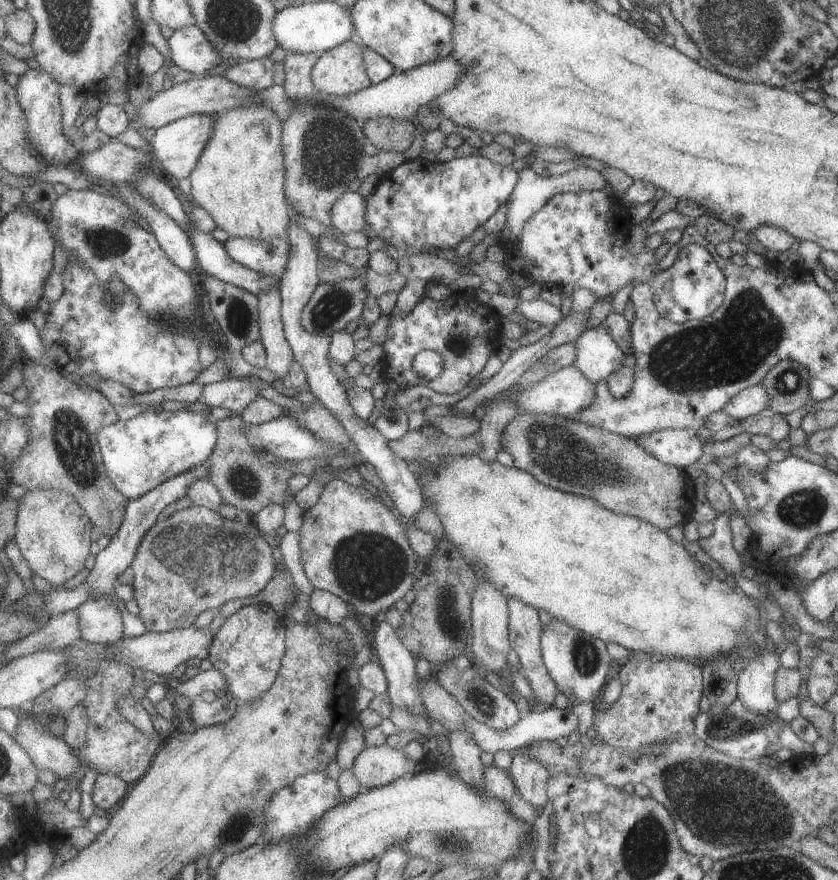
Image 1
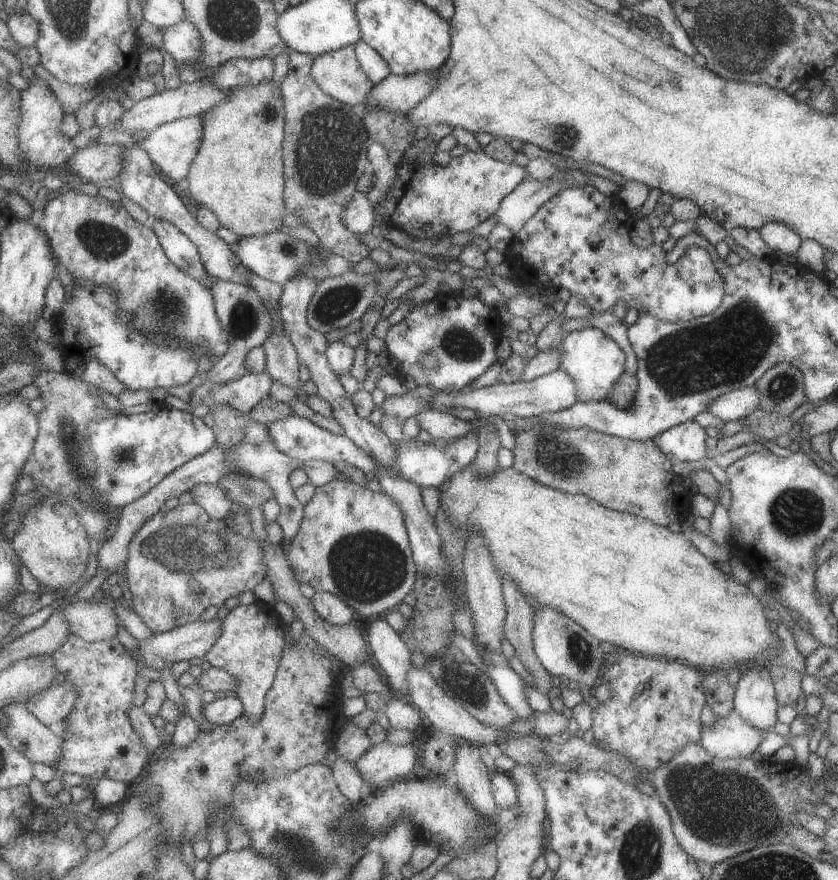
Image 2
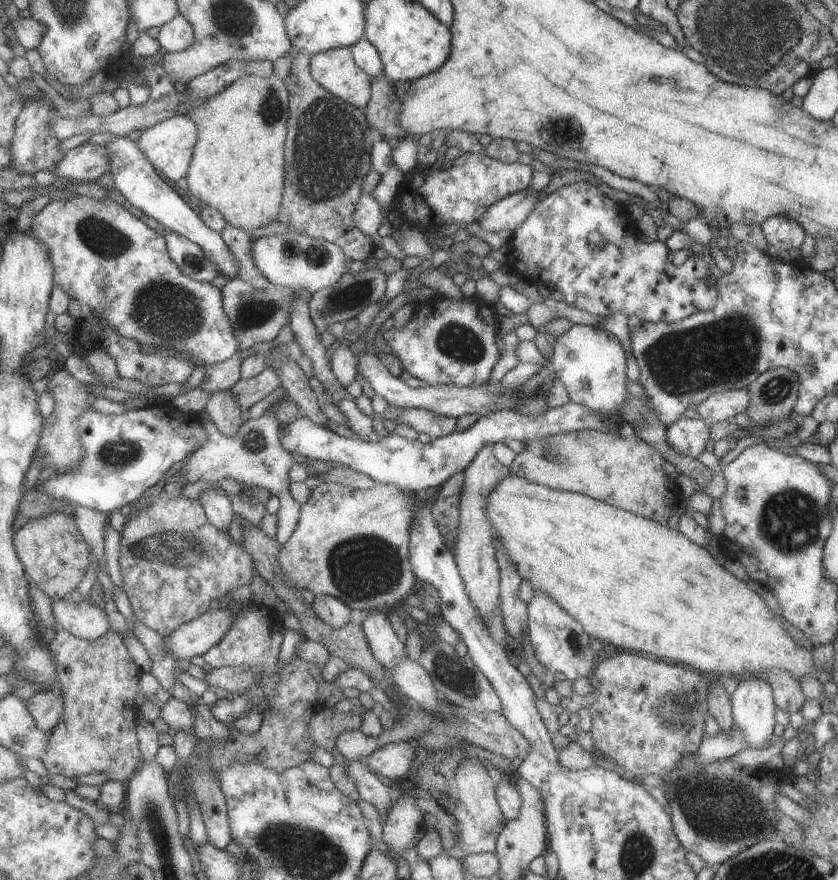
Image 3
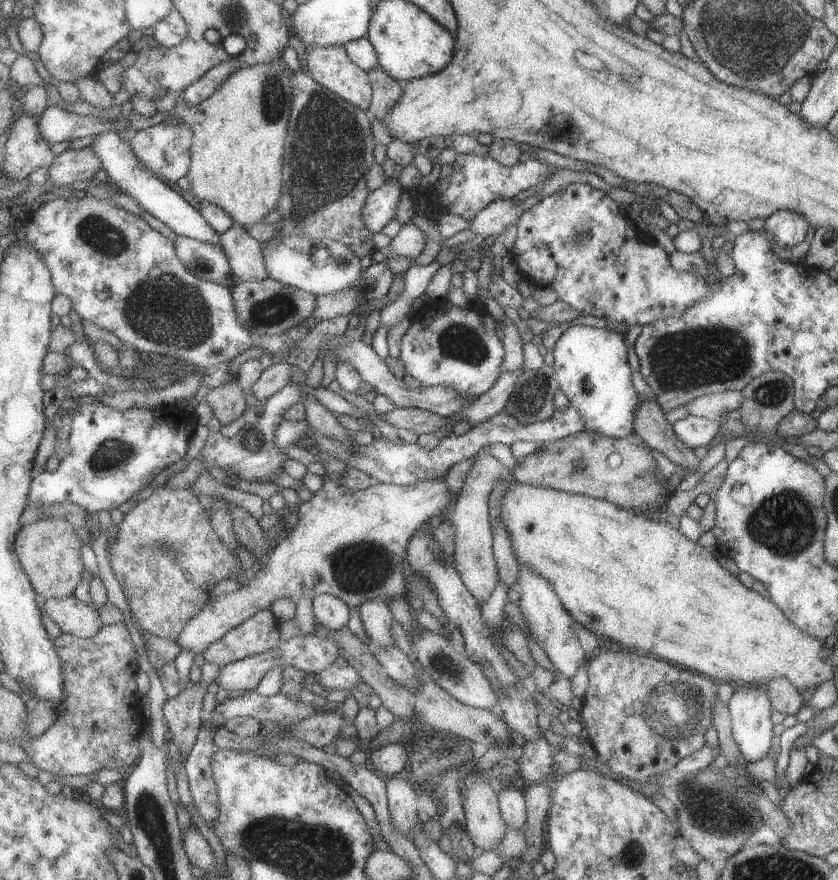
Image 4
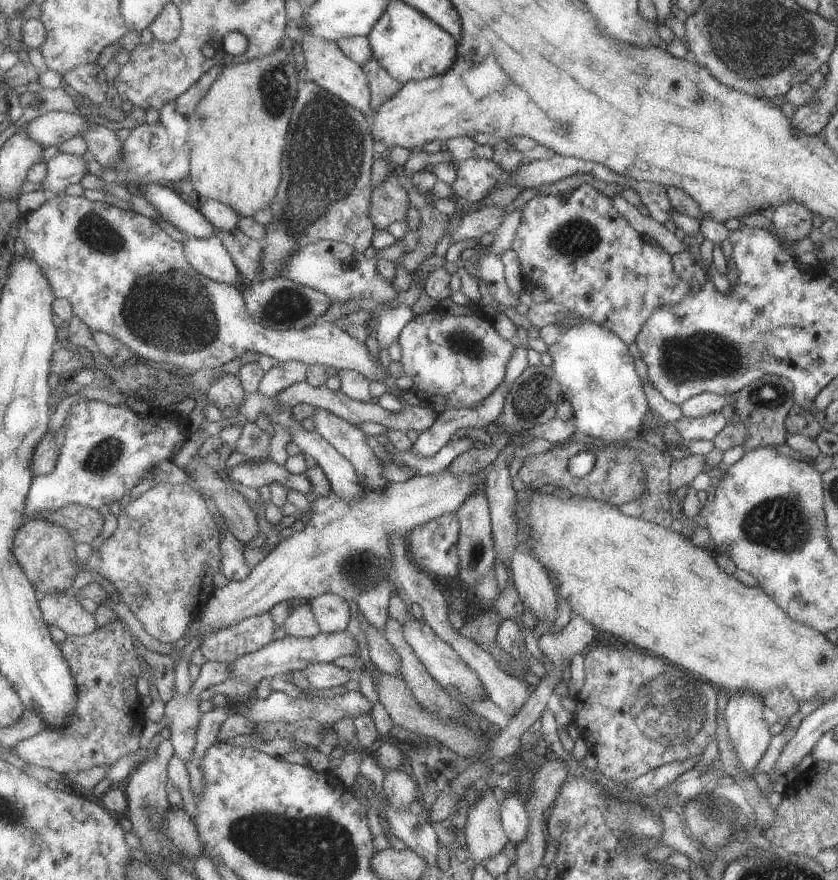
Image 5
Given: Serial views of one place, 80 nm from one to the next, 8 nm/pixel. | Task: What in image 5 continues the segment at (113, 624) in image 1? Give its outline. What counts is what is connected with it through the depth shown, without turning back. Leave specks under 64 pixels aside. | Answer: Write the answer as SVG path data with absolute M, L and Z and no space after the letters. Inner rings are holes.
M39 595L40 607L50 625L78 637L93 634L97 630L95 614L87 612L76 595Z

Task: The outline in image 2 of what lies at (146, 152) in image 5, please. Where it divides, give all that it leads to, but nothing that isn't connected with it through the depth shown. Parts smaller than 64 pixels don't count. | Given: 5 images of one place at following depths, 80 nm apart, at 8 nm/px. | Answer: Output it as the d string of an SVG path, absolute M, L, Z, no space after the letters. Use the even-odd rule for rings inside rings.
M195 115L177 119L150 131L149 136L142 143L163 176L171 182L177 182L181 178L187 179L190 175L190 168L195 158L198 157L203 141L204 120L202 116Z

